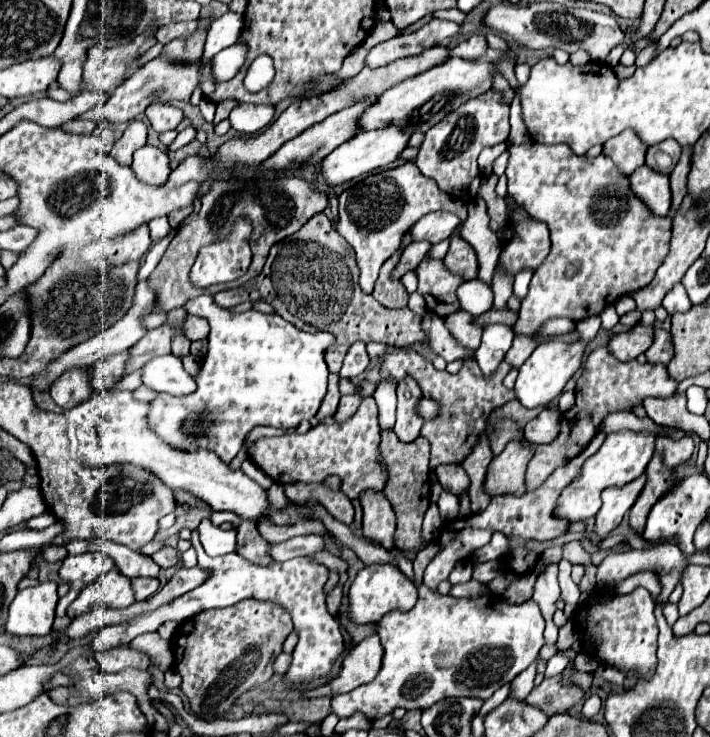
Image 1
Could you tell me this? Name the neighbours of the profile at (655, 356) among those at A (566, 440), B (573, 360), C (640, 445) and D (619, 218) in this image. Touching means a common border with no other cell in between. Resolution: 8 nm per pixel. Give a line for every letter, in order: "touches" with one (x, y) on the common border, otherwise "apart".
A: touches (656, 363)
B: apart
C: apart
D: apart

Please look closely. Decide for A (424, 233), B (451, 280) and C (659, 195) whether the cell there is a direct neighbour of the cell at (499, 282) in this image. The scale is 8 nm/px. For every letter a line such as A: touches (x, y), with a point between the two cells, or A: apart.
A: apart
B: apart
C: apart

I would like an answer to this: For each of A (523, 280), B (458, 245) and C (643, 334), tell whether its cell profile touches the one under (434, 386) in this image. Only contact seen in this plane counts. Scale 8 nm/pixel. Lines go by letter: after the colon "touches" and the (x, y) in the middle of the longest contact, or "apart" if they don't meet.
A: apart
B: apart
C: apart

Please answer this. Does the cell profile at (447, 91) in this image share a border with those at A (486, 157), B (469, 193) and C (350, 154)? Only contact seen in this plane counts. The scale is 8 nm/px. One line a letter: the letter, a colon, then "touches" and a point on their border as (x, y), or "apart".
A: apart
B: touches (458, 107)
C: touches (386, 127)

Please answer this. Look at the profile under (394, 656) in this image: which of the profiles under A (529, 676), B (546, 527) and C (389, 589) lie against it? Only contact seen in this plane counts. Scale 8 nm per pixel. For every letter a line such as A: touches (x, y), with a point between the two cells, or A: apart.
A: touches (522, 671)
B: touches (428, 587)
C: touches (401, 610)

